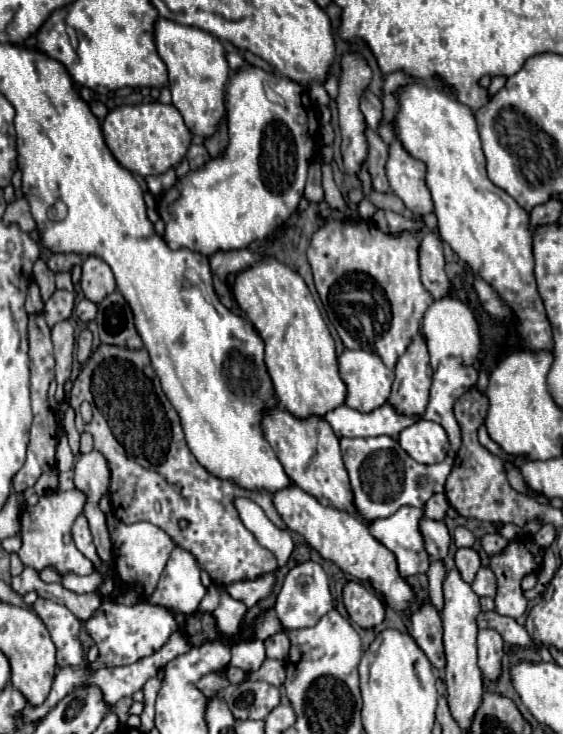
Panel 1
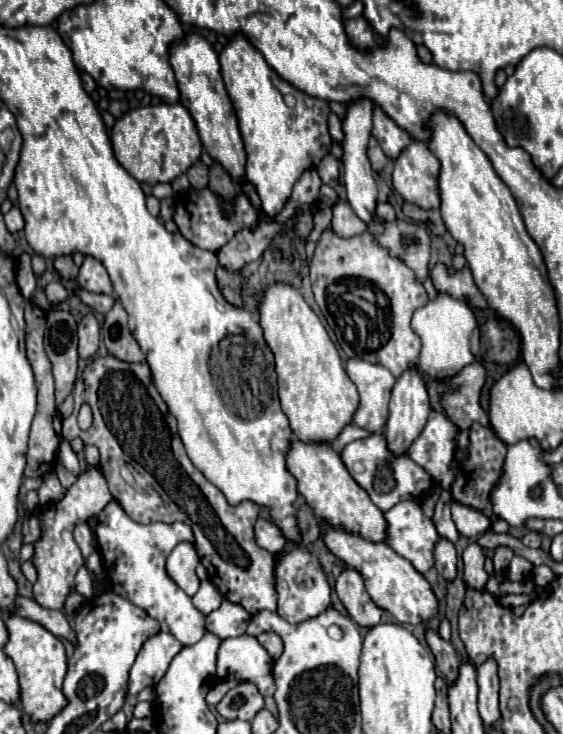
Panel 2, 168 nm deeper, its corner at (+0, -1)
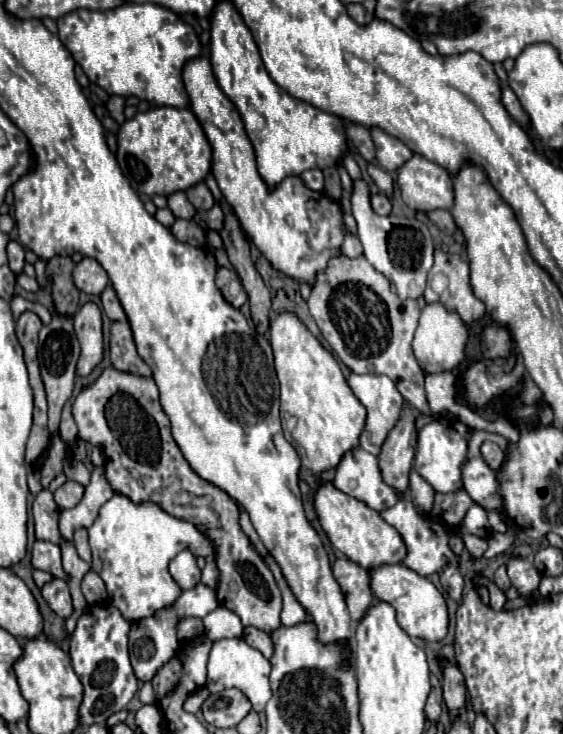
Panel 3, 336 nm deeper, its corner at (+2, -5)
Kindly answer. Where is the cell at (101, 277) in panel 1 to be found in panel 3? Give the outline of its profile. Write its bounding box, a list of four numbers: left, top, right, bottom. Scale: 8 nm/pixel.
[74,256,108,294]

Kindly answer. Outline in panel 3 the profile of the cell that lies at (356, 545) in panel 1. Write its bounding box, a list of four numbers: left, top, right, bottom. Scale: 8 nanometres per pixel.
[370,564,448,642]

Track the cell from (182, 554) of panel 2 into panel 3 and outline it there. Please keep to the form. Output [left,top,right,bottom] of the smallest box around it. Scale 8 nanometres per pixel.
[170,550,200,590]

